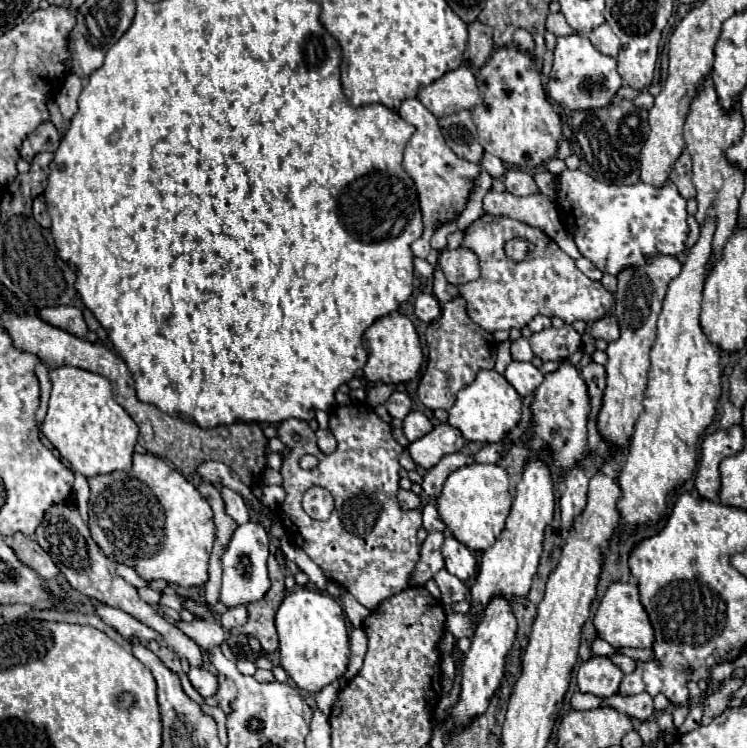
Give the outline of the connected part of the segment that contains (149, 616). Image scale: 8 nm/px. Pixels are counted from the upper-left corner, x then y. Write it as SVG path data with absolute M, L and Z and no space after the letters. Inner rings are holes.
M70 503L52 505L50 511L46 513L42 525L36 529L36 539L38 539L40 547L52 557L56 567L64 573L64 577L68 579L72 589L80 591L82 595L86 595L90 599L102 601L110 607L118 607L118 609L126 611L128 615L136 617L138 621L142 621L144 625L148 625L156 633L160 633L162 641L166 641L166 645L170 649L174 649L178 657L186 659L190 663L190 667L202 667L204 665L204 651L188 635L184 635L174 623L168 623L162 615L158 615L154 607L144 603L138 597L136 587L132 587L130 583L126 583L122 577L116 575L114 563L108 557L104 557L104 553L98 549L98 545L90 537L90 531L84 525L84 521L82 521L82 517L74 505L70 505Z

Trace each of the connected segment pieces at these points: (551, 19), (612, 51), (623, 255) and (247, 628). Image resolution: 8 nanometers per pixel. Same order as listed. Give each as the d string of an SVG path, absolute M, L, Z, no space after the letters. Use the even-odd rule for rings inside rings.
M550 13L548 19L546 19L546 29L548 29L550 33L554 33L556 37L560 37L560 35L574 35L574 33L576 33L576 31L566 23L566 19L564 19L562 13Z
M602 23L600 27L592 29L592 33L588 35L588 39L592 41L592 45L604 53L604 55L612 55L616 57L618 55L618 49L620 49L620 39L616 37L616 33L612 31L612 27L606 23Z
M566 169L560 173L558 205L562 207L562 223L574 237L580 253L602 273L616 275L624 267L644 265L646 255L652 253L682 257L686 251L686 199L670 181L660 189L642 181L636 185L606 185L580 169Z
M273 554L268 557L268 571L270 571L272 587L262 601L248 605L250 617L248 617L248 623L242 627L242 631L244 635L254 635L260 641L262 649L266 649L268 653L274 653L278 649L274 615L286 595L286 589L284 589L285 576L282 573L282 567Z

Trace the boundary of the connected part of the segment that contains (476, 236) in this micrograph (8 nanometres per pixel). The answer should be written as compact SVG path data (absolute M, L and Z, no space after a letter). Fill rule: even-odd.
M482 215L478 221L474 221L466 231L464 231L464 247L472 249L478 257L480 257L480 277L476 281L470 281L463 285L451 285L445 279L442 271L438 268L433 273L433 293L440 301L450 301L456 295L466 297L468 301L468 315L472 317L474 323L478 323L482 329L486 331L498 331L498 329L522 329L526 327L536 315L546 315L546 317L560 317L566 323L574 323L578 319L582 321L598 321L600 317L604 317L610 307L614 305L614 295L608 293L604 289L604 285L600 281L592 281L588 279L574 263L574 259L570 259L544 231L530 227L522 221L510 219L510 217L494 217L494 215ZM512 239L522 239L530 243L530 251L526 255L524 261L512 261L506 251L504 245Z

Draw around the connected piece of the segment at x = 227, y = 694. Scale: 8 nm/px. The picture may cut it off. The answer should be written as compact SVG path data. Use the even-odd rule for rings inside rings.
M218 675L218 691L216 691L214 697L218 699L218 707L228 715L230 713L230 705L232 705L232 701L236 697L236 685L234 685L234 681L230 681L224 675Z

